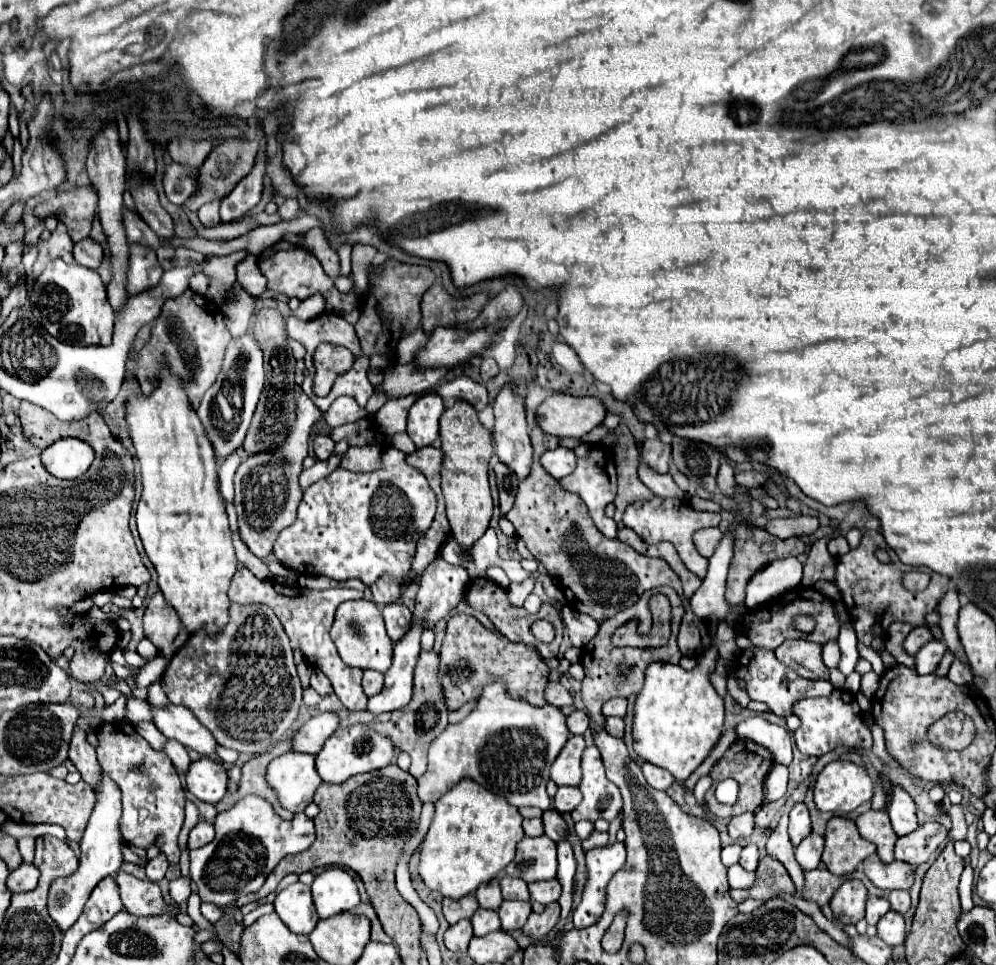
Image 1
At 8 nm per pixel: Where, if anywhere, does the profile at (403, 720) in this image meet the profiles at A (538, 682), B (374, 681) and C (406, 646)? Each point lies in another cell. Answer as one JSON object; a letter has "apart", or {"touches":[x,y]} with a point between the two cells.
{"A":{"touches":[441,686]},"B":"apart","C":{"touches":[412,684]}}

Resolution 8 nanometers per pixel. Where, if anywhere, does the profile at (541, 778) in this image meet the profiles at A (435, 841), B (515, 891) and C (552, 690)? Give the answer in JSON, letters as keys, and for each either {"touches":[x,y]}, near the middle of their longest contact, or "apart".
{"A":{"touches":[484,788]},"B":"apart","C":{"touches":[554,704]}}

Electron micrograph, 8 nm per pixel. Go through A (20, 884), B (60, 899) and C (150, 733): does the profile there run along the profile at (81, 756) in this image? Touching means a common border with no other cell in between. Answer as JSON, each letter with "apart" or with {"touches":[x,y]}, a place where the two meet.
{"A":"apart","B":{"touches":[98,779]},"C":"apart"}

